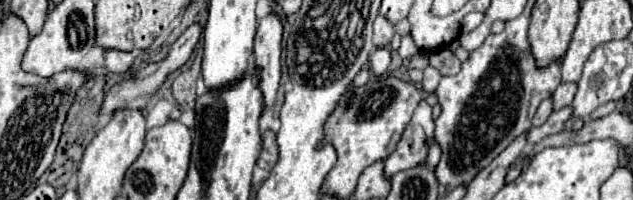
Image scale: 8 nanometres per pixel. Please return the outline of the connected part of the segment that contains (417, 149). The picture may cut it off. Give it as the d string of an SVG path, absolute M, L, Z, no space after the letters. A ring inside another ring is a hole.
M421 100L413 112L413 118L411 118L409 126L405 128L397 148L385 160L385 174L393 176L395 172L421 164L427 156L427 140L433 138L433 128L435 128L435 124L431 118L431 106L425 100Z

